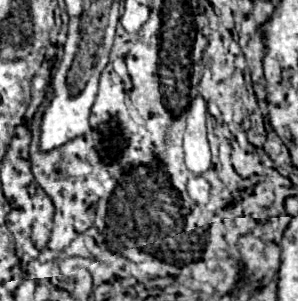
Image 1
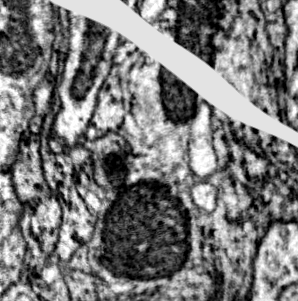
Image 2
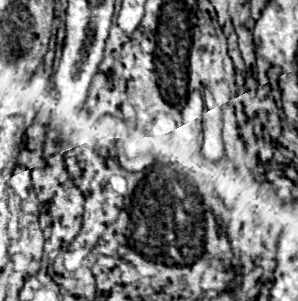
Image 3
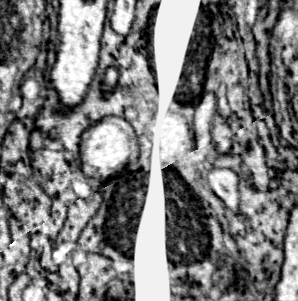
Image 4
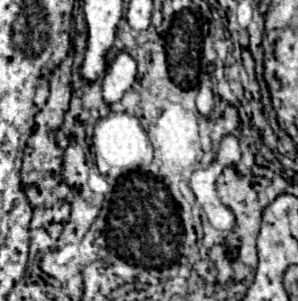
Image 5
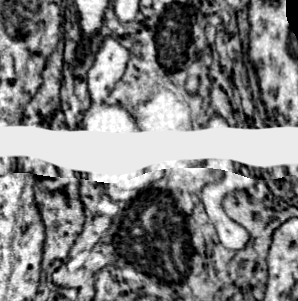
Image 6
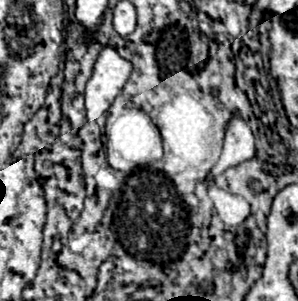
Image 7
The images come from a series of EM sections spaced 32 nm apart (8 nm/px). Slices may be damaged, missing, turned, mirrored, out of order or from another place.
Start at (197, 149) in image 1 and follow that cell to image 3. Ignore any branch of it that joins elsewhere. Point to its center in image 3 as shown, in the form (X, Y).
(213, 149)

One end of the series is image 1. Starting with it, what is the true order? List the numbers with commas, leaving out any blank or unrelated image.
1, 2, 3, 4, 5, 6, 7

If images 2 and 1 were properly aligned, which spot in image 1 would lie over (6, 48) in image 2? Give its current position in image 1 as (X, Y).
(7, 31)

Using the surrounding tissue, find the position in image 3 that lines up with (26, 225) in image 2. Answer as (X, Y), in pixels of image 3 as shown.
(44, 220)

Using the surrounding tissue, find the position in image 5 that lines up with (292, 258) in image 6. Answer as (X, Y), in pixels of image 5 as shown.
(281, 240)

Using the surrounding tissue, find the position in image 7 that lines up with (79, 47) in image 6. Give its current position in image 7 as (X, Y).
(79, 65)

